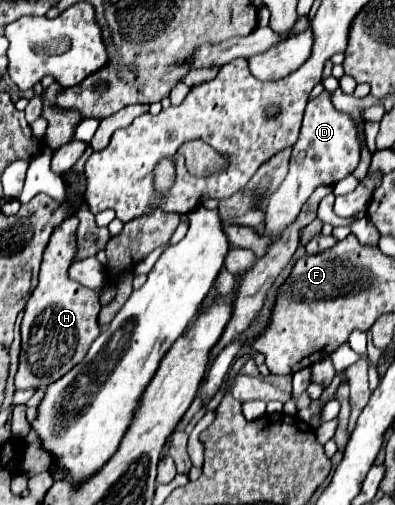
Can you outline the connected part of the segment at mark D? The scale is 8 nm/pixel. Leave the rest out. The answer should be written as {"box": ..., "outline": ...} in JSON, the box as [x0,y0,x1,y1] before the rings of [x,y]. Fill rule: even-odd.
{"box":[265,91,361,239],"outline":[[[323,91],[319,97],[311,99],[305,107],[305,117],[301,125],[301,135],[293,147],[289,175],[281,187],[271,195],[265,215],[265,231],[279,239],[281,233],[297,219],[303,203],[319,185],[335,185],[337,181],[351,175],[361,163],[361,141],[357,137],[357,127],[353,119],[339,113],[331,103],[331,93]]]}

